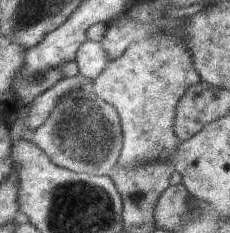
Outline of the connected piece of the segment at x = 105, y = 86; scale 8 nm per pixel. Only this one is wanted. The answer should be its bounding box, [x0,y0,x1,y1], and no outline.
[89,35,201,169]

